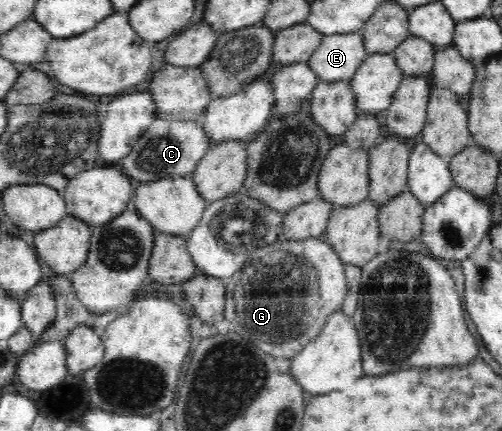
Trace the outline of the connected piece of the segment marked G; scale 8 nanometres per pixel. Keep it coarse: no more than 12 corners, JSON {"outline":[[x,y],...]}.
{"outline":[[324,237],[275,241],[226,283],[224,321],[290,360],[347,295]]}

